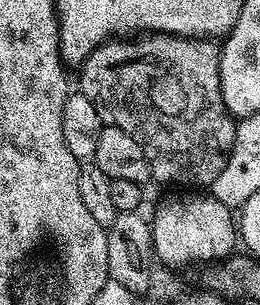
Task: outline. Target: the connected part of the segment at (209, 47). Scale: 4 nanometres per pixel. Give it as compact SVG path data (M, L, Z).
M142 34L140 37L118 37L108 43L99 45L87 56L85 62L79 68L81 74L80 94L95 105L102 124L106 127L118 127L123 133L131 133L139 145L143 145L143 153L149 162L149 173L154 180L161 183L174 183L177 189L209 189L212 188L215 177L223 173L227 165L230 153L233 152L235 137L237 136L237 123L230 115L227 105L223 105L223 93L221 92L221 49L216 42L207 39L184 39L178 35L150 35Z

